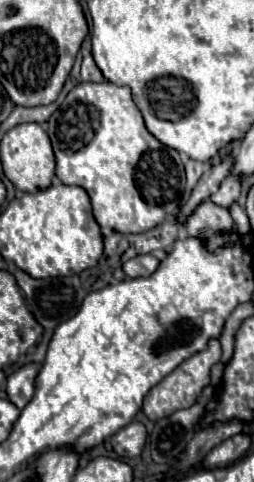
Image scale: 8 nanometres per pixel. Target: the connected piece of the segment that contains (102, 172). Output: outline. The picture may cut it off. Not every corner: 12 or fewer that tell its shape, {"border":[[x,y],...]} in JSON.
{"border":[[76,85],[48,119],[56,177],[100,227],[178,211],[178,151],[130,89]]}

